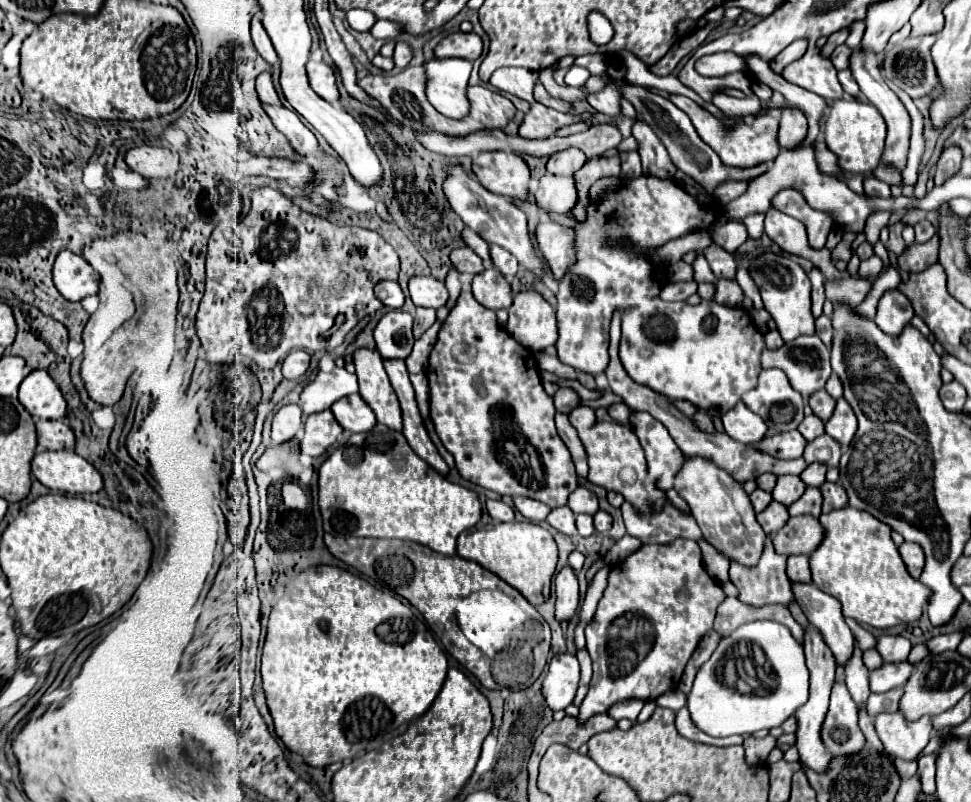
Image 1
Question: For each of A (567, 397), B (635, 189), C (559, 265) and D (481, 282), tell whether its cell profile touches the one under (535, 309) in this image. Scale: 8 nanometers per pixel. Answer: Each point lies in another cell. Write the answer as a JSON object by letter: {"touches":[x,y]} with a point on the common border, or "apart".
{"A":"apart","B":{"touches":[557,329]},"C":"apart","D":{"touches":[512,301]}}

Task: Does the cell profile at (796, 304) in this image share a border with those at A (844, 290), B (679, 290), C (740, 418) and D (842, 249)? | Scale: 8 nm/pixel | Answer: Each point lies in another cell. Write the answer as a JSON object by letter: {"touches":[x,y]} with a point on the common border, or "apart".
{"A":"apart","B":"apart","C":"apart","D":"apart"}

